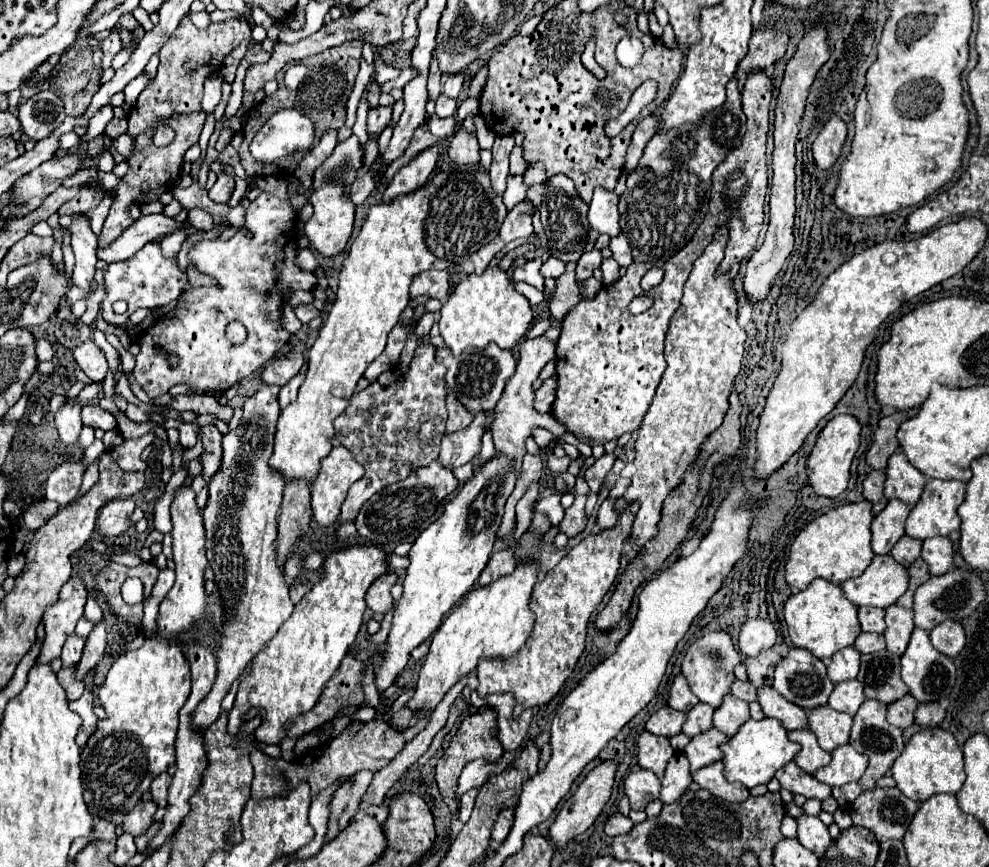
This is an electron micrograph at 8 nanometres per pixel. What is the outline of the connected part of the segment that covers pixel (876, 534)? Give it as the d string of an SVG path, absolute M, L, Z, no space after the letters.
M889 500L883 512L873 518L871 548L875 554L889 554L897 540L905 534L905 520L909 516L909 506L901 500Z

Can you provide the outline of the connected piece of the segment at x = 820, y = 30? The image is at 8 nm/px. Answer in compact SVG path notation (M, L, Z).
M823 24L813 26L805 38L799 42L799 48L795 56L787 62L785 76L779 88L779 98L777 98L777 108L775 108L775 152L773 152L773 178L771 178L771 188L769 188L769 226L765 234L765 242L759 250L753 252L751 260L747 262L747 272L745 272L745 294L753 304L759 304L765 300L771 292L773 280L781 272L785 260L789 258L795 238L793 238L793 218L795 218L795 140L799 132L799 120L803 116L805 100L809 86L815 80L817 70L827 62L829 50L827 50L827 32Z

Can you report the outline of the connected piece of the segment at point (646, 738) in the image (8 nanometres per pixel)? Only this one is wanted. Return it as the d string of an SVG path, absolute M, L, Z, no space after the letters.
M643 732L639 738L639 766L653 770L657 778L663 778L665 766L671 760L675 750L669 744L669 738L655 736L651 732Z

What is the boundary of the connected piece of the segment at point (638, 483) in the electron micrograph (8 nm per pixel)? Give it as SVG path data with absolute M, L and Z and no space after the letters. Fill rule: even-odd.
M721 228L697 258L685 282L681 306L675 310L665 334L667 370L663 372L661 384L657 386L635 442L637 472L631 478L627 492L615 502L617 512L625 510L631 502L639 502L641 506L629 536L629 540L637 544L637 554L641 554L645 544L657 536L663 502L695 464L703 440L721 426L729 408L727 398L731 394L733 380L741 368L743 342L747 336L737 324L737 296L729 282L729 274L715 276L715 270L723 260L725 244L727 232Z

